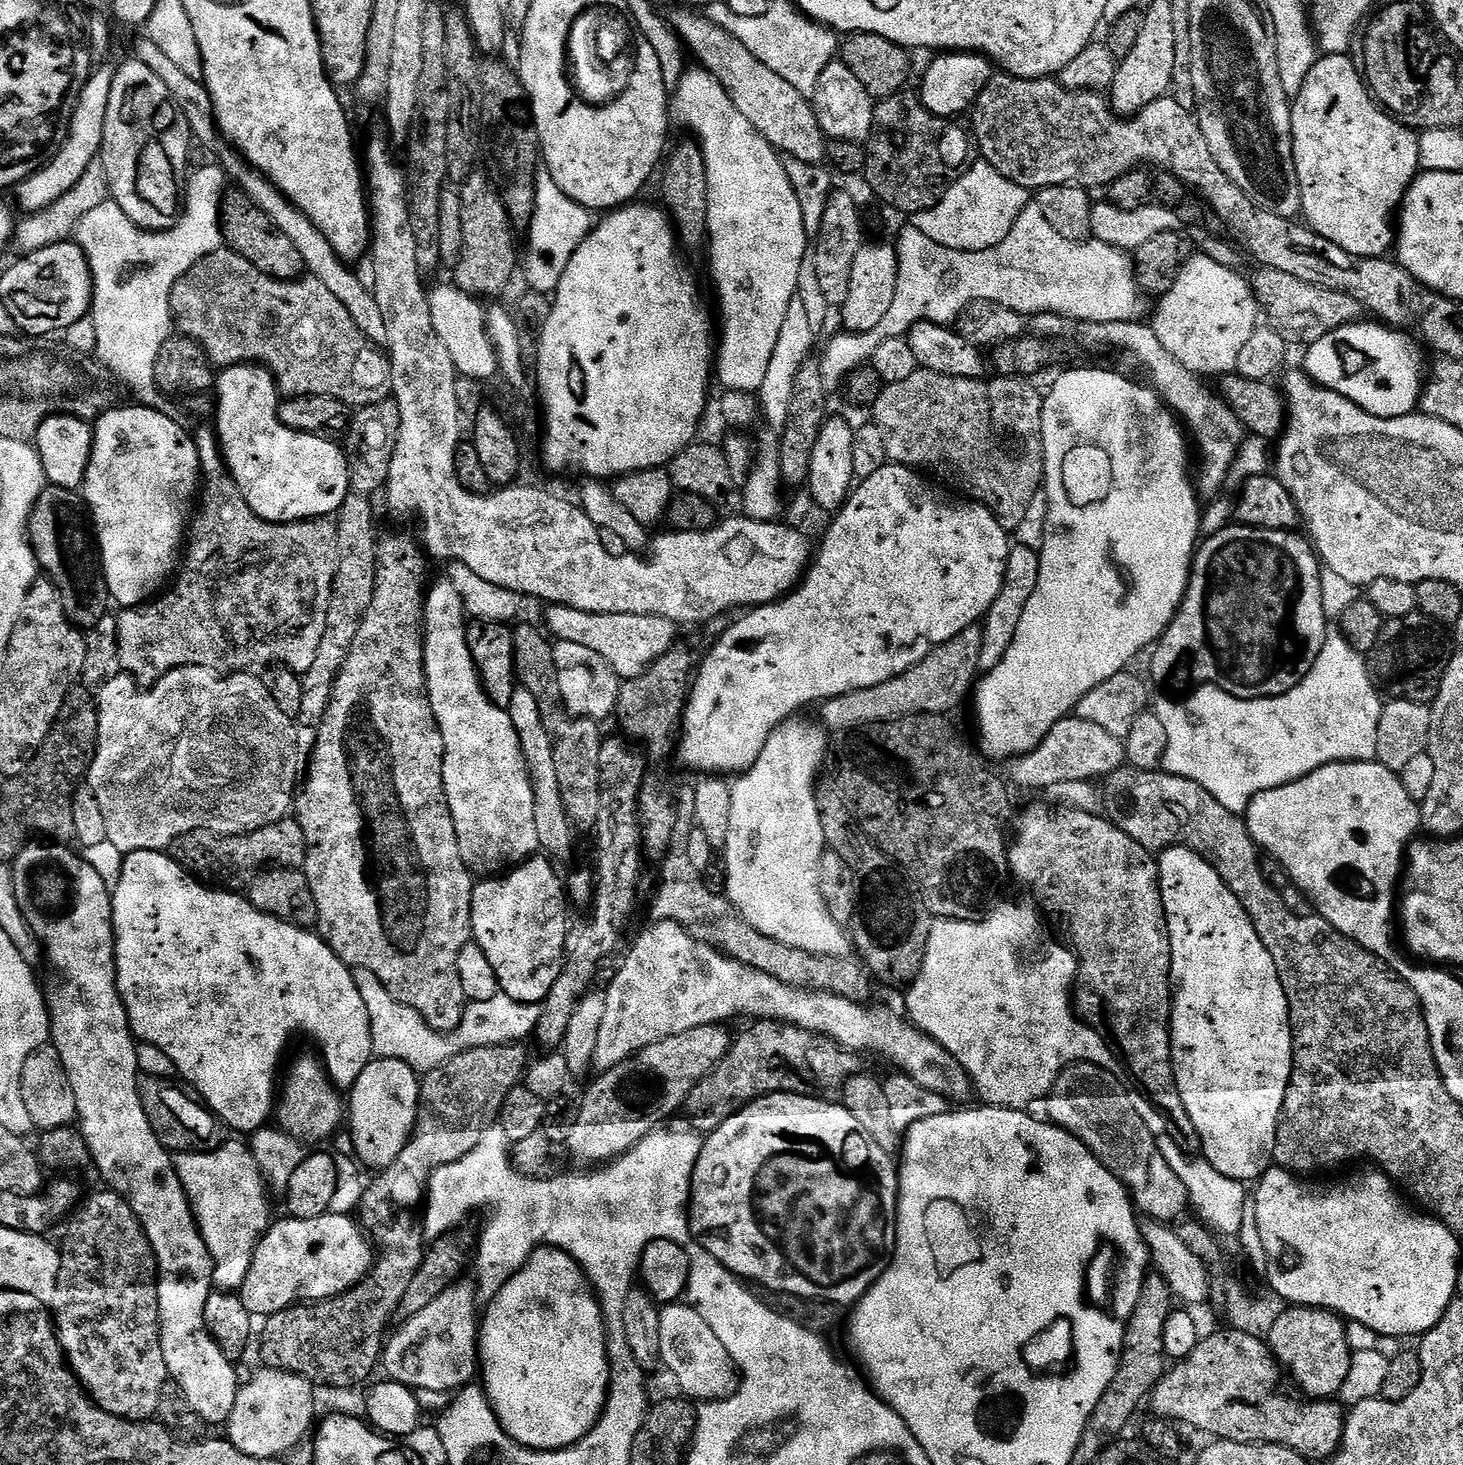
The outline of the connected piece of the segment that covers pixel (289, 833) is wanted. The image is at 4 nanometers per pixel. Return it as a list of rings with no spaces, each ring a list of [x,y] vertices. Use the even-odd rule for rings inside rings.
[[[295,818],[282,819],[257,832],[249,832],[247,836],[219,836],[206,830],[194,830],[190,834],[175,840],[170,849],[172,859],[177,860],[188,873],[195,876],[197,880],[220,890],[247,889],[252,879],[260,875],[269,866],[303,869],[307,853],[308,843],[302,834],[302,826]]]

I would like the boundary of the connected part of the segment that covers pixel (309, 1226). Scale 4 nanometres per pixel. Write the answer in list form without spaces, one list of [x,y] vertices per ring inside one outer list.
[[[332,1210],[328,1215],[318,1218],[287,1219],[280,1220],[277,1224],[275,1221],[256,1243],[250,1270],[246,1273],[246,1282],[242,1282],[238,1290],[246,1310],[250,1310],[254,1318],[267,1318],[298,1304],[329,1300],[349,1292],[359,1280],[367,1276],[374,1263],[373,1245],[353,1217],[352,1221],[350,1217],[339,1216],[336,1210]]]

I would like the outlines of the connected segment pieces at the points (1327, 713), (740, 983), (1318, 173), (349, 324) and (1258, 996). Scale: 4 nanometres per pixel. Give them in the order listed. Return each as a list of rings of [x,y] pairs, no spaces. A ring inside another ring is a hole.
[[[1343,634],[1329,635],[1310,674],[1306,674],[1306,678],[1302,678],[1302,682],[1298,682],[1298,686],[1285,696],[1243,700],[1215,684],[1197,687],[1185,696],[1188,697],[1184,704],[1160,704],[1154,708],[1166,729],[1163,771],[1198,782],[1202,790],[1210,790],[1210,794],[1214,794],[1214,798],[1218,798],[1218,802],[1231,812],[1247,813],[1248,803],[1258,794],[1283,784],[1292,784],[1327,764],[1376,760],[1382,696],[1368,674],[1365,657],[1353,650]]]
[[[657,920],[651,925],[653,928],[648,928],[636,941],[632,944],[632,949],[628,952],[628,957],[624,960],[624,965],[616,972],[616,977],[612,980],[612,985],[609,986],[608,992],[603,993],[604,1001],[606,1002],[606,1018],[602,1018],[602,1030],[598,1030],[598,1046],[594,1048],[594,1058],[592,1063],[597,1073],[608,1072],[614,1066],[618,1066],[626,1058],[630,1058],[636,1052],[641,1052],[646,1046],[650,1046],[654,1042],[662,1042],[662,1038],[670,1038],[671,1036],[677,1036],[678,1034],[686,1034],[686,1030],[694,1030],[695,1028],[701,1028],[707,1024],[719,1025],[721,1022],[728,1022],[731,1016],[752,1016],[756,1020],[783,1020],[786,1024],[793,1024],[799,1028],[805,1028],[811,1032],[821,1032],[826,1038],[830,1038],[838,1046],[848,1049],[849,1052],[855,1052],[857,1054],[863,1053],[863,1048],[869,1048],[872,1052],[877,1052],[880,1056],[885,1056],[890,1063],[893,1064],[897,1073],[904,1073],[918,1083],[919,1086],[926,1087],[930,1091],[936,1091],[942,1095],[949,1102],[955,1102],[955,1100],[968,1100],[973,1099],[974,1089],[972,1086],[972,1079],[966,1074],[966,1070],[963,1066],[952,1057],[947,1050],[943,1048],[934,1038],[930,1038],[925,1032],[917,1028],[915,1024],[909,1022],[903,1015],[900,1016],[896,1012],[891,1012],[888,1008],[868,1008],[867,1003],[859,1000],[851,1000],[850,998],[842,998],[838,994],[830,994],[829,992],[812,992],[808,988],[791,988],[786,986],[786,982],[778,982],[778,978],[770,978],[770,974],[762,974],[756,968],[746,966],[742,962],[730,959],[729,956],[725,956],[723,952],[717,950],[717,948],[711,948],[709,944],[703,944],[700,940],[695,940],[688,931],[682,926],[678,926],[674,922],[669,920]]]
[[[1324,54],[1317,59],[1316,64],[1306,75],[1306,80],[1302,83],[1301,92],[1291,101],[1292,105],[1292,141],[1294,142],[1294,166],[1298,170],[1298,186],[1302,194],[1302,206],[1300,207],[1303,219],[1313,232],[1318,233],[1322,238],[1334,242],[1346,254],[1351,256],[1378,256],[1383,257],[1384,252],[1393,247],[1394,244],[1394,217],[1398,209],[1404,203],[1404,196],[1408,192],[1408,187],[1416,179],[1421,171],[1419,162],[1419,142],[1420,137],[1413,129],[1403,125],[1399,120],[1393,118],[1389,113],[1380,107],[1374,99],[1361,69],[1351,60],[1348,54]]]
[[[223,246],[198,261],[182,277],[170,294],[169,306],[175,331],[198,341],[217,369],[232,368],[235,364],[263,366],[271,372],[276,387],[285,397],[325,396],[359,410],[392,396],[389,357],[377,345],[368,343],[366,334],[354,326],[354,318],[350,318],[346,306],[318,278],[305,275],[299,280],[275,280]]]
[[[1165,848],[1159,853],[1158,863],[1160,893],[1164,903],[1172,951],[1172,986],[1174,989],[1171,1022],[1172,1065],[1178,1094],[1182,1094],[1182,1103],[1186,1105],[1186,1114],[1190,1114],[1190,1122],[1194,1122],[1194,1130],[1198,1130],[1203,1159],[1208,1160],[1210,1166],[1218,1170],[1218,1174],[1226,1174],[1226,1178],[1256,1182],[1269,1168],[1273,1167],[1276,1154],[1276,1131],[1286,1098],[1286,1090],[1292,1081],[1292,1024],[1288,1020],[1288,999],[1282,990],[1282,982],[1278,978],[1278,966],[1274,966],[1274,958],[1270,958],[1270,950],[1262,946],[1262,938],[1258,938],[1258,930],[1254,930],[1242,902],[1238,902],[1238,898],[1229,890],[1226,882],[1222,882],[1222,878],[1197,852],[1192,852],[1188,848]]]

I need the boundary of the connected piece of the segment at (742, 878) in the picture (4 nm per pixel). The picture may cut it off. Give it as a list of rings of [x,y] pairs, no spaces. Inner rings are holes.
[[[793,718],[779,724],[770,734],[770,738],[766,738],[766,746],[762,746],[762,754],[758,754],[758,762],[754,762],[754,766],[750,766],[747,772],[737,775],[735,777],[736,782],[734,781],[731,785],[730,828],[727,831],[726,842],[722,849],[722,855],[724,855],[724,880],[728,883],[728,889],[726,889],[728,899],[736,907],[737,912],[744,917],[746,923],[754,926],[754,930],[758,930],[762,934],[766,934],[766,938],[774,938],[786,946],[801,948],[819,956],[828,956],[831,952],[844,952],[845,941],[850,937],[849,933],[831,918],[830,911],[827,910],[826,903],[819,892],[819,862],[824,856],[826,845],[824,843],[824,831],[822,830],[822,818],[818,818],[818,802],[816,801],[818,781],[816,781],[816,775],[819,774],[820,767],[824,764],[824,756],[826,760],[826,753],[830,748],[830,740],[826,735],[825,729],[819,723],[807,724],[806,721],[800,719]]]

